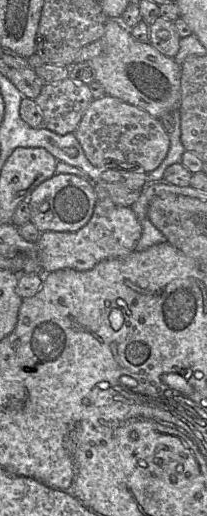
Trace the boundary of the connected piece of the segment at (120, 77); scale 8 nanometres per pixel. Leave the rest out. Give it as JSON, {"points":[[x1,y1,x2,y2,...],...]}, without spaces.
{"points":[[108,19,101,38,104,39,104,50,89,63,95,71,95,80,104,87,107,95,137,106,159,119,165,112,180,109,182,68,173,58,161,54,150,42,136,40,119,19]]}

